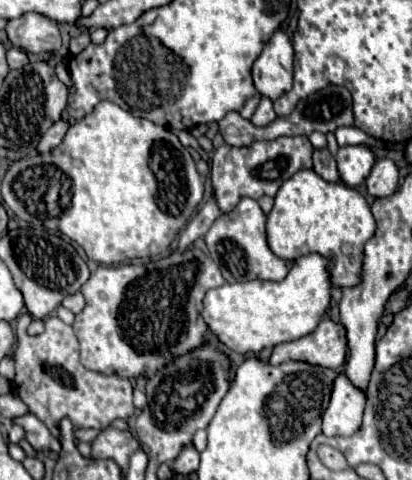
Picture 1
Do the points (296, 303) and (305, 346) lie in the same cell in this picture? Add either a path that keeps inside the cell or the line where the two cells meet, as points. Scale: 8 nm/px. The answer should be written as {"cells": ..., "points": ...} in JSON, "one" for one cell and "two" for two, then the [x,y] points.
{"cells":"two","points":[[272,349],[279,344],[298,340],[300,337],[313,332],[321,318],[325,316]]}

